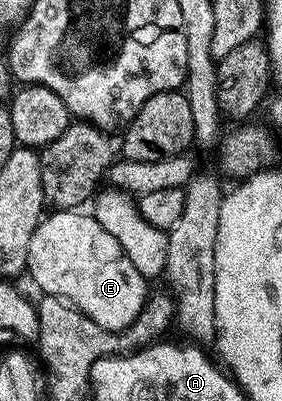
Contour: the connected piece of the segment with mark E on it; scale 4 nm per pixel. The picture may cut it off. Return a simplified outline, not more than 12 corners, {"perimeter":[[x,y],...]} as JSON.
{"perimeter":[[82,210],[43,215],[28,276],[122,334],[148,280]]}

